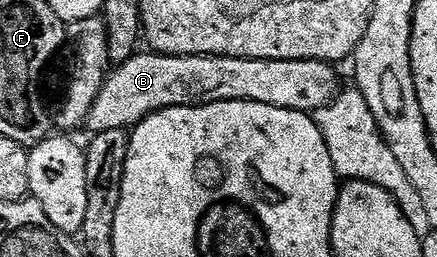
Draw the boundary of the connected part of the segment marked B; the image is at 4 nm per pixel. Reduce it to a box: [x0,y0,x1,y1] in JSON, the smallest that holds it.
[87,51,342,134]

